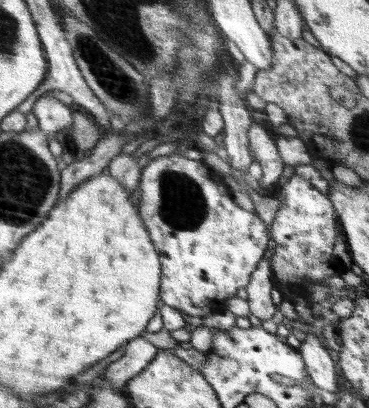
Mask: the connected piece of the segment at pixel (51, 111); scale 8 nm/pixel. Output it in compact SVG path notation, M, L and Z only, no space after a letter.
M49 95L34 98L28 108L36 116L39 129L48 134L54 135L73 124L74 109Z

